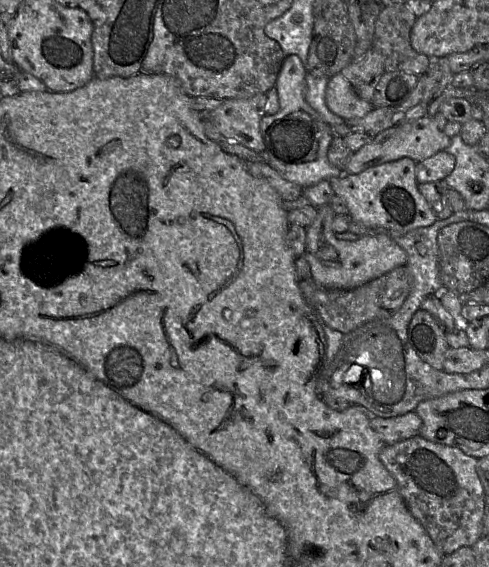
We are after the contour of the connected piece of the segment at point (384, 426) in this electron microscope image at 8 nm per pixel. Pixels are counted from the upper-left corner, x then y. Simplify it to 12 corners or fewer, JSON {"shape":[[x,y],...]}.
{"shape":[[415,411],[392,418],[372,416],[370,425],[385,445],[417,435]]}

